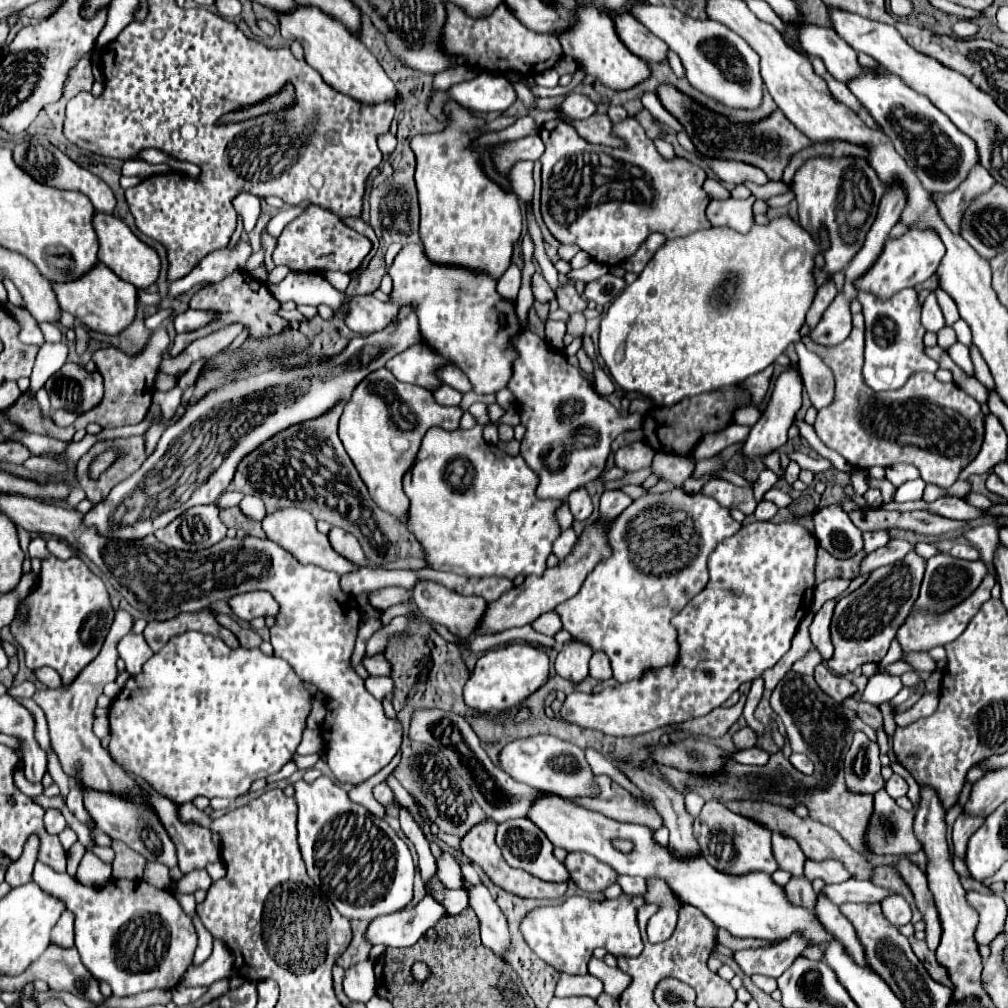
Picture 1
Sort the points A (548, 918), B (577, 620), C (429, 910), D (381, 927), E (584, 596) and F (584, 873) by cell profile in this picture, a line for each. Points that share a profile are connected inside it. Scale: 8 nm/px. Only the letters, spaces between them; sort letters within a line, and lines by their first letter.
A
B E
C D
F

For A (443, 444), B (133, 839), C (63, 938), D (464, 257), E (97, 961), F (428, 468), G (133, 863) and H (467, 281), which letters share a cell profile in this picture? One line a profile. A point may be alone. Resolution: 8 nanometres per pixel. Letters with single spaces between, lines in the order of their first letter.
A F
B
C
D
E
G
H

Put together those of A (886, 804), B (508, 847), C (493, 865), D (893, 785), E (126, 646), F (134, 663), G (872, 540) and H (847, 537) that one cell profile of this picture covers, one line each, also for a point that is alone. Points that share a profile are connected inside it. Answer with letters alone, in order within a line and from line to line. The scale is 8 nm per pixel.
A
B
C
D
E F
G
H

